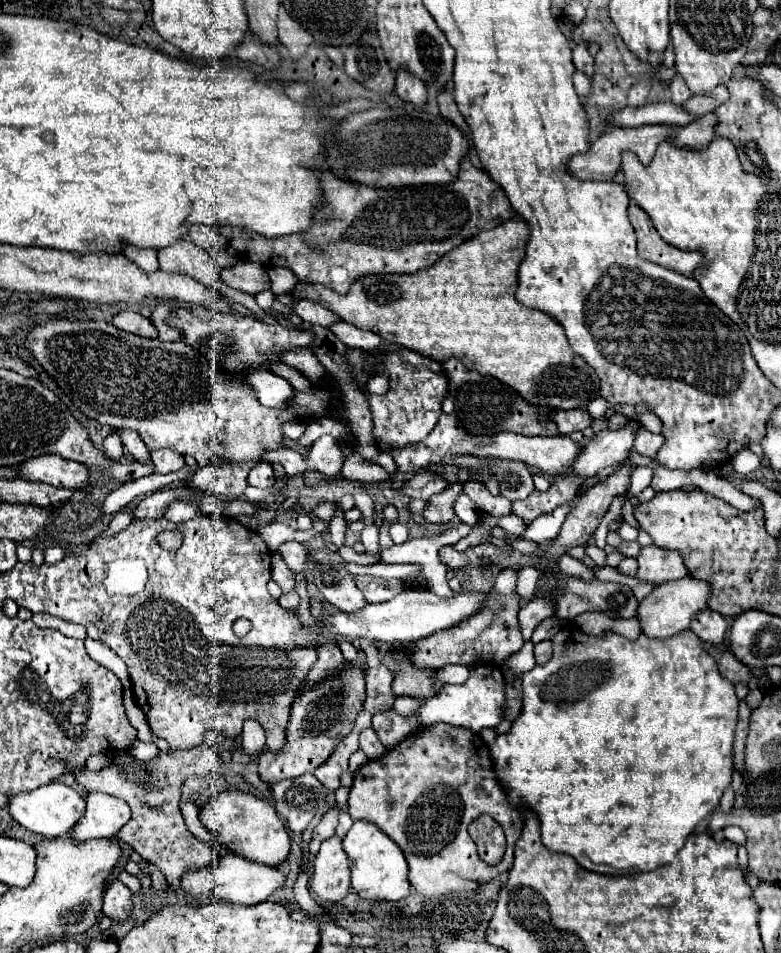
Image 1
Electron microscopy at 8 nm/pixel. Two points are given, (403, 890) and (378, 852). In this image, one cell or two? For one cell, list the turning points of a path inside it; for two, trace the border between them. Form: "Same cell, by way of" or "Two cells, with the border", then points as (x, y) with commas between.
Same cell, by way of (391, 868)

